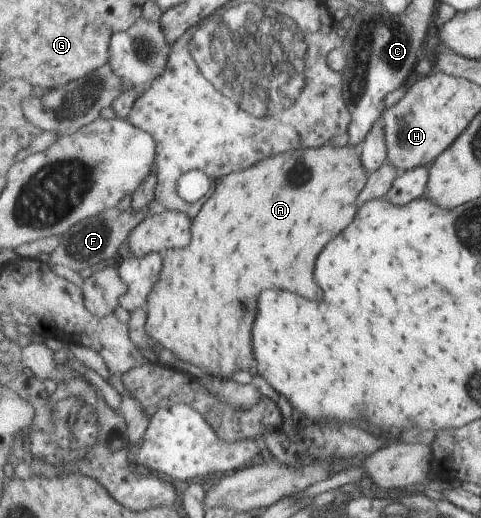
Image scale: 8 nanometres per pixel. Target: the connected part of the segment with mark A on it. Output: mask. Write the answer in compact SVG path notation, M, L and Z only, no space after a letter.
M341 141L337 148L327 144L320 149L298 150L274 155L248 171L226 175L210 199L202 202L202 210L193 219L190 246L164 253L160 281L147 304L146 331L163 350L177 360L198 367L206 375L229 380L234 371L257 367L252 345L252 323L258 311L258 297L264 289L280 287L300 293L312 301L322 301L324 291L314 281L314 265L320 251L340 235L358 214L358 197L369 182L361 146Z

